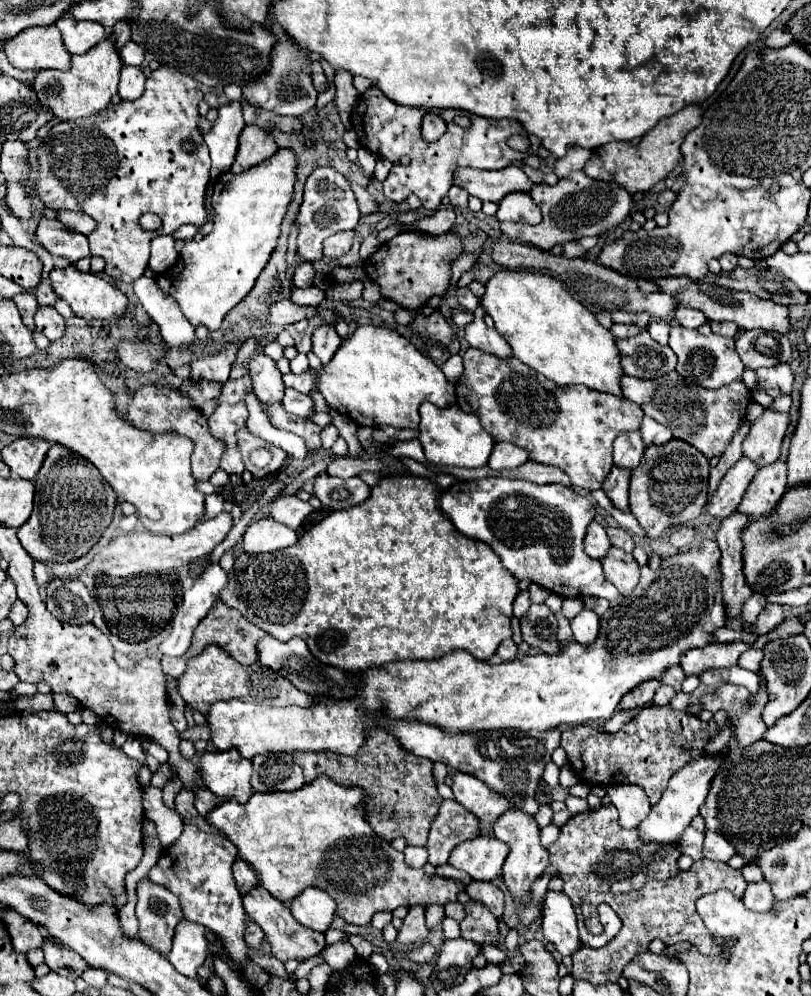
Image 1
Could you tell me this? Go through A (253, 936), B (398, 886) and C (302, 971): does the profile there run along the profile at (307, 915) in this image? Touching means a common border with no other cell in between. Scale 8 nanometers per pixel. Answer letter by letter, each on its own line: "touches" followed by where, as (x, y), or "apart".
A: apart
B: touches (320, 889)
C: apart

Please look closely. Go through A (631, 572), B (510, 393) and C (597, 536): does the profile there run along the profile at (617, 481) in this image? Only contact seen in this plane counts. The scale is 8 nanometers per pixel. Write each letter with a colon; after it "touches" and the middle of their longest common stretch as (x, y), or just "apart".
A: apart
B: touches (606, 477)
C: apart

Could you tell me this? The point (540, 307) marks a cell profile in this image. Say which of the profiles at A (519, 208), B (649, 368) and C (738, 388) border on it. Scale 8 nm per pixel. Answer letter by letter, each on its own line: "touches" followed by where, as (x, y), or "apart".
A: apart
B: touches (619, 356)
C: touches (619, 385)

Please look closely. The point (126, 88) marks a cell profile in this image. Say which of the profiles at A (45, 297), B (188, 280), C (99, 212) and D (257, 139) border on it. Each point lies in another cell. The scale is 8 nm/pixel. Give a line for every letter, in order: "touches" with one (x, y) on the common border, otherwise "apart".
A: apart
B: apart
C: touches (140, 96)
D: apart

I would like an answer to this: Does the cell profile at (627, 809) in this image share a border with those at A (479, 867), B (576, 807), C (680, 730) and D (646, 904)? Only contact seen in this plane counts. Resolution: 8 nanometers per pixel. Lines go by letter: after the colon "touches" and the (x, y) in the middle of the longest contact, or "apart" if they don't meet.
A: apart
B: apart
C: touches (636, 785)
D: apart

